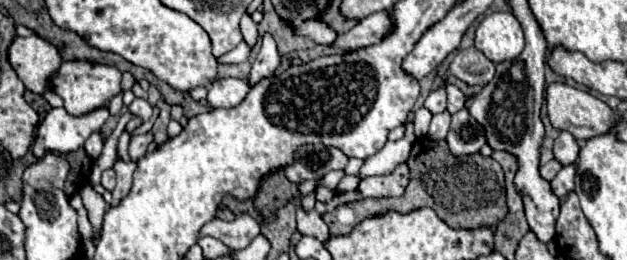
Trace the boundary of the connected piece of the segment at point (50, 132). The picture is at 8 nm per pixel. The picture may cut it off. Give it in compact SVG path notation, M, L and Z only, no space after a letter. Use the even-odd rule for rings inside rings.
M52 108L46 118L36 128L36 138L32 144L34 156L42 158L50 152L74 152L84 146L92 132L98 132L108 120L108 108L98 108L82 116L70 116L64 108Z

